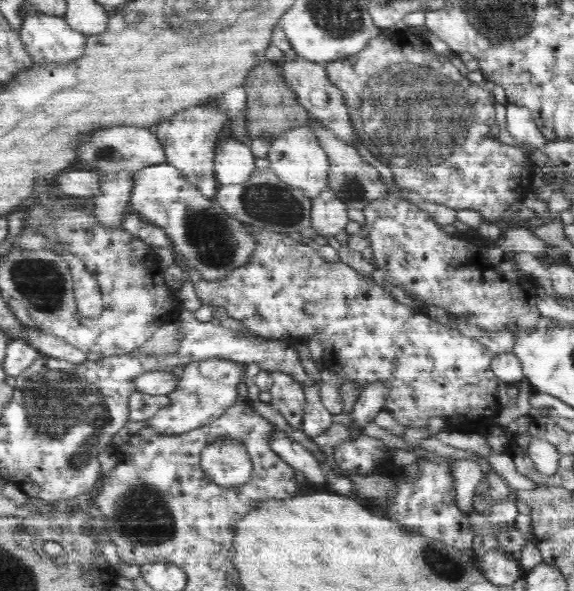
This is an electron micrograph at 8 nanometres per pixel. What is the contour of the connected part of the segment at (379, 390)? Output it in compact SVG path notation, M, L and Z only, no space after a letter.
M380 381L362 389L350 414L352 416L352 423L349 426L350 439L356 440L363 437L362 429L375 419L376 414L384 410L387 393L388 388Z

